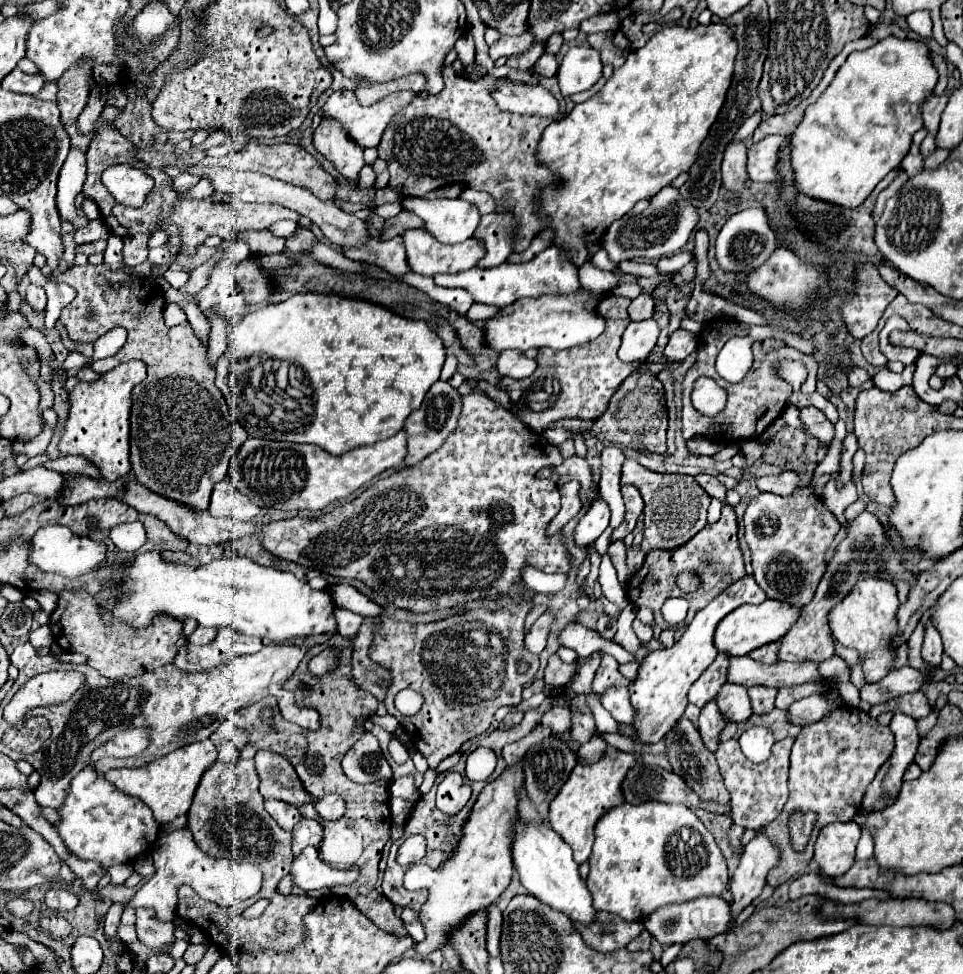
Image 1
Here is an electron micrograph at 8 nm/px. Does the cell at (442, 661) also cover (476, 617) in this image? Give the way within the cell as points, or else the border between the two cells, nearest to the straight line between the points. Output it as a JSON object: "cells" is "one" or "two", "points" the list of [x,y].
{"cells":"one","points":[[462,620]]}

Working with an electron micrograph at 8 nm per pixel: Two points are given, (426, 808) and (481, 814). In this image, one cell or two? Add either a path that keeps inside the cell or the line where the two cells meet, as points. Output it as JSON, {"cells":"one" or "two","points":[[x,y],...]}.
{"cells":"two","points":[[453,851],[457,848],[460,839],[463,837],[465,821],[471,813],[482,789],[489,782],[497,778]]}

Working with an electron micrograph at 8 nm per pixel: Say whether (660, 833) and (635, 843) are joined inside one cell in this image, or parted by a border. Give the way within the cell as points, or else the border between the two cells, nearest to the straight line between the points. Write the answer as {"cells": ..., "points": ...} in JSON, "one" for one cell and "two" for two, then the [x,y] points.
{"cells":"one","points":[[648,832]]}

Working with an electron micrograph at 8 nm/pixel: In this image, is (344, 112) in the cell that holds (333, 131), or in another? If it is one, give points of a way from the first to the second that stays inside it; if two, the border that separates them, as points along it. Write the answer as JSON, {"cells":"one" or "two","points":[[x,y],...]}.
{"cells":"two","points":[[322,117],[333,117],[335,120],[342,122],[343,128],[350,133],[351,138],[354,138],[355,142],[358,142],[364,149]]}

